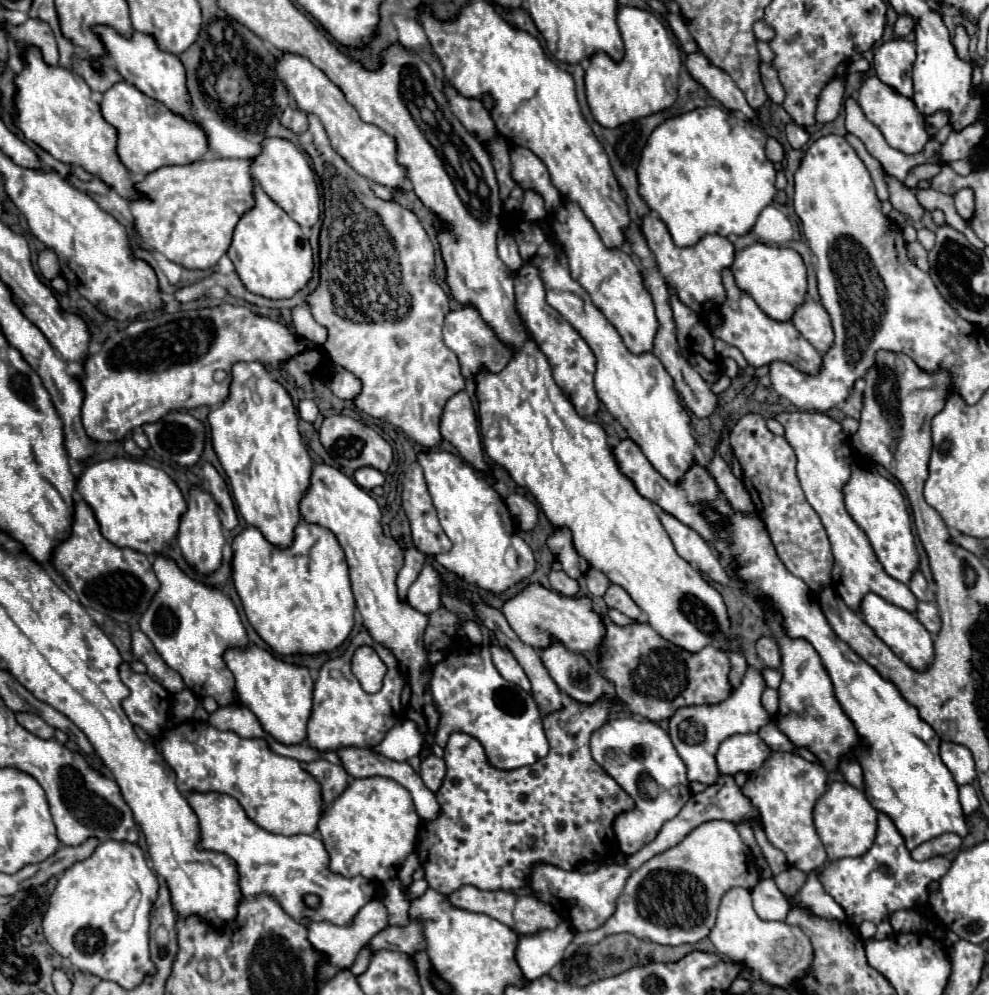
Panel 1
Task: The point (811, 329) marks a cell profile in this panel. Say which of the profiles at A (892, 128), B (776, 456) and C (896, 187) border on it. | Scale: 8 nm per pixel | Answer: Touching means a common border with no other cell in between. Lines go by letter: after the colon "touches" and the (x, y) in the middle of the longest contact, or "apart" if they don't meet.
A: apart
B: apart
C: apart

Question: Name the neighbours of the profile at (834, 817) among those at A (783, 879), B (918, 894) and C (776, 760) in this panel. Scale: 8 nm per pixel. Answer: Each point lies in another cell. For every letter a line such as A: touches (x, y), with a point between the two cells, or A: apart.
A: apart
B: touches (867, 850)
C: touches (815, 826)

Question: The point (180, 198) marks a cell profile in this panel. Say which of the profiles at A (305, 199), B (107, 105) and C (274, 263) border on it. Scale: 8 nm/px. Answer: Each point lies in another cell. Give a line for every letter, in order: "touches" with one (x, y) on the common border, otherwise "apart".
A: touches (249, 171)
B: touches (169, 165)
C: touches (241, 216)

